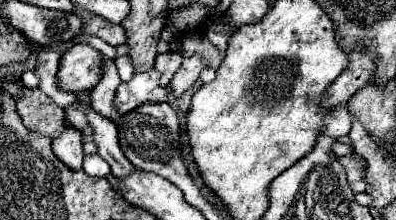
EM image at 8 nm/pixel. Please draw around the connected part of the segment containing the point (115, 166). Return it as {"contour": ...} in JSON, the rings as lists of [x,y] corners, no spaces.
{"contour":[[[86,106],[86,116],[88,116],[88,124],[94,132],[94,142],[98,148],[98,156],[104,158],[110,168],[112,174],[118,178],[128,176],[130,172],[134,172],[134,166],[126,160],[124,152],[120,150],[118,144],[118,130],[114,120],[106,120],[104,116],[98,116],[98,112],[92,110],[92,106]]]}

